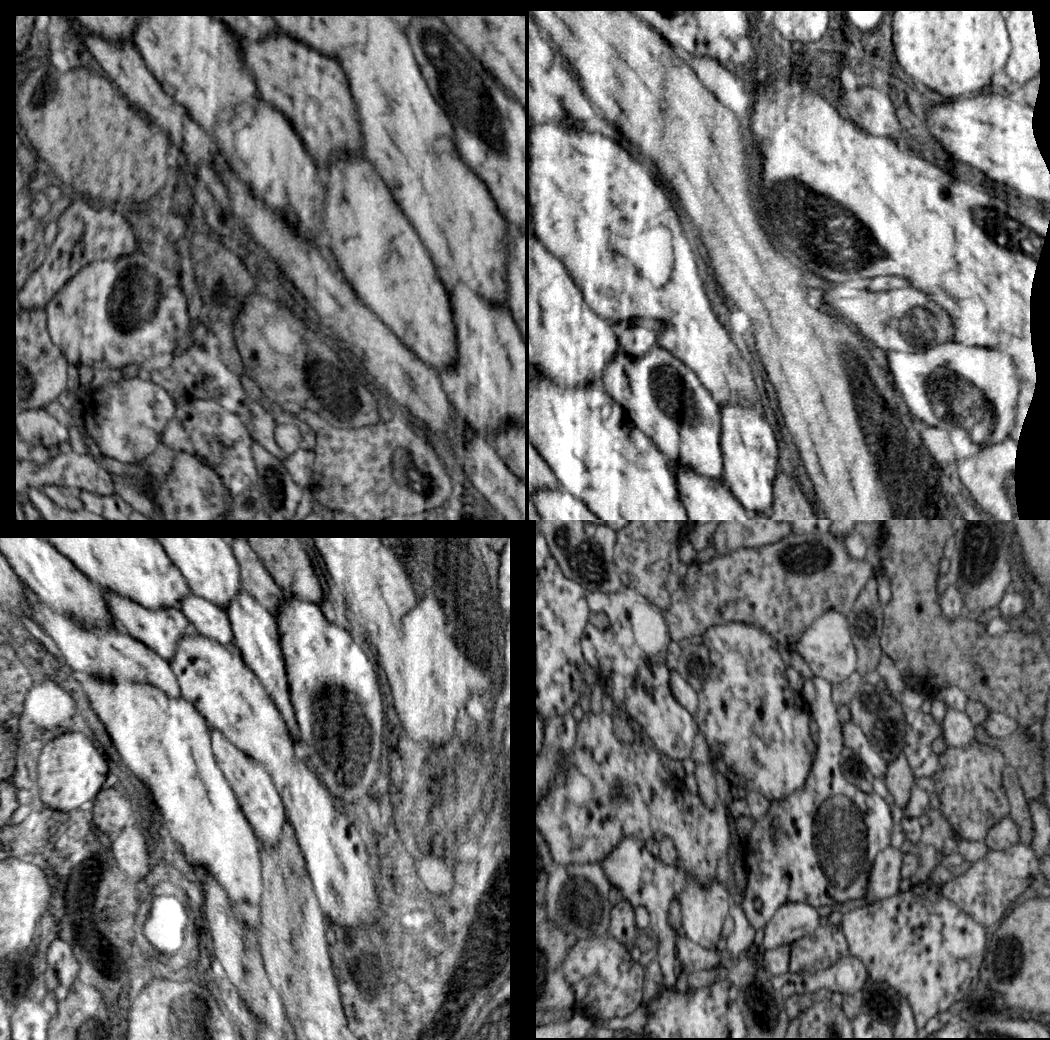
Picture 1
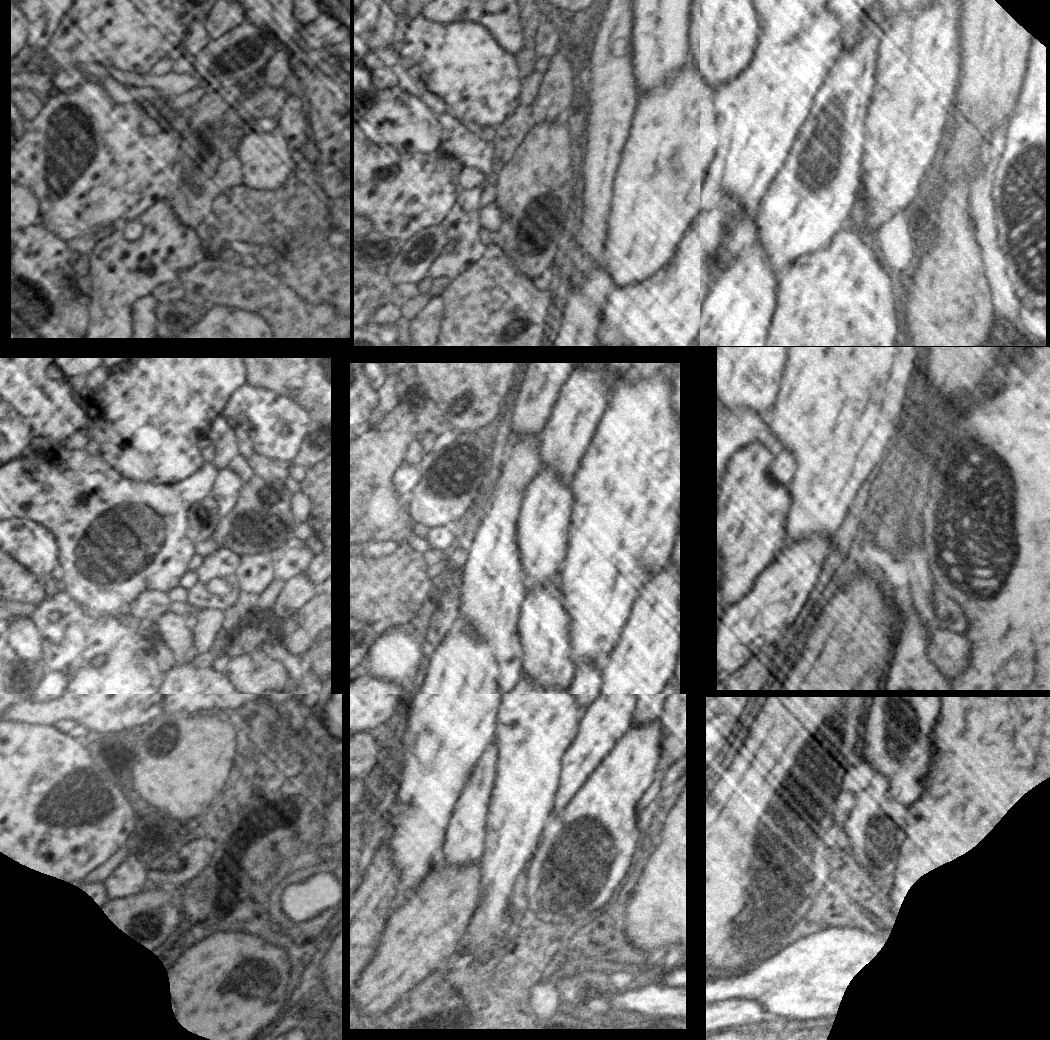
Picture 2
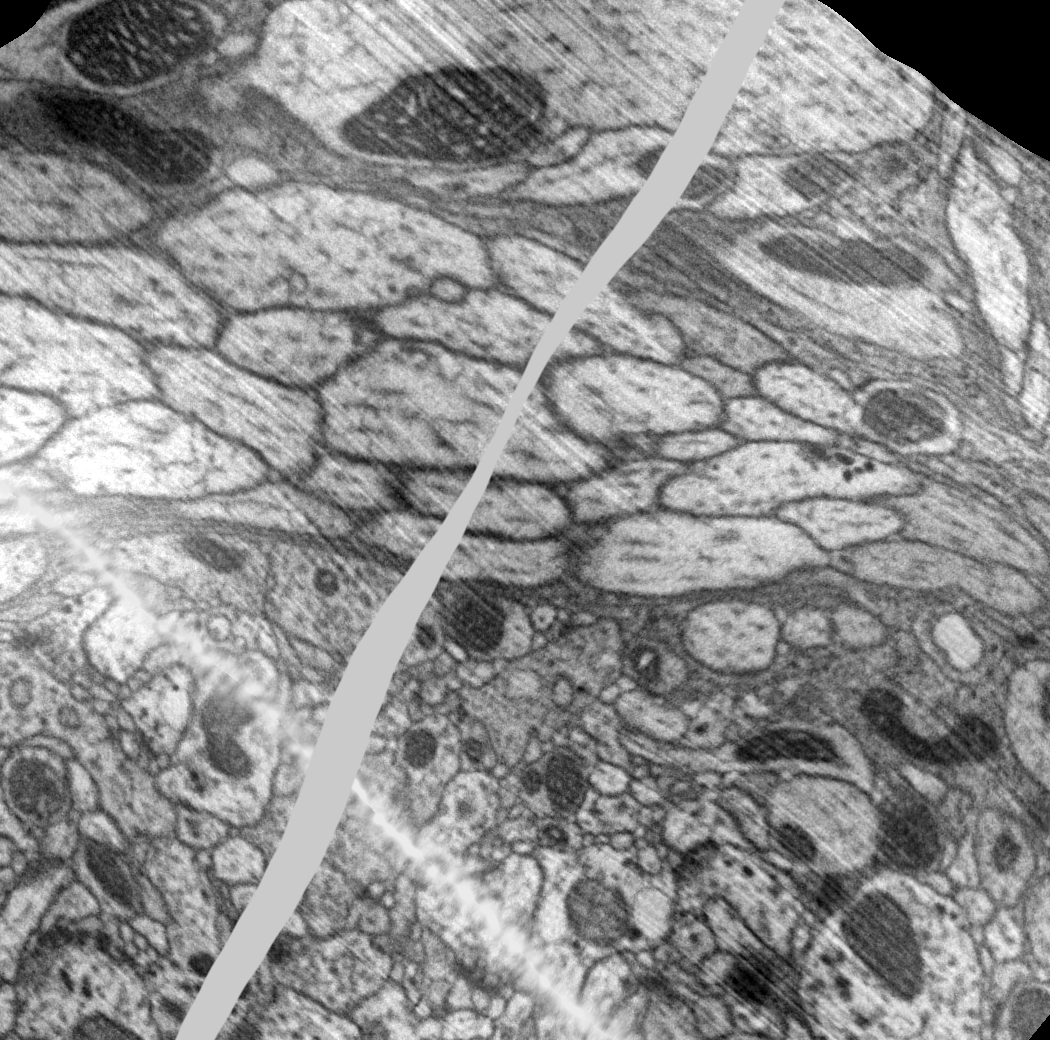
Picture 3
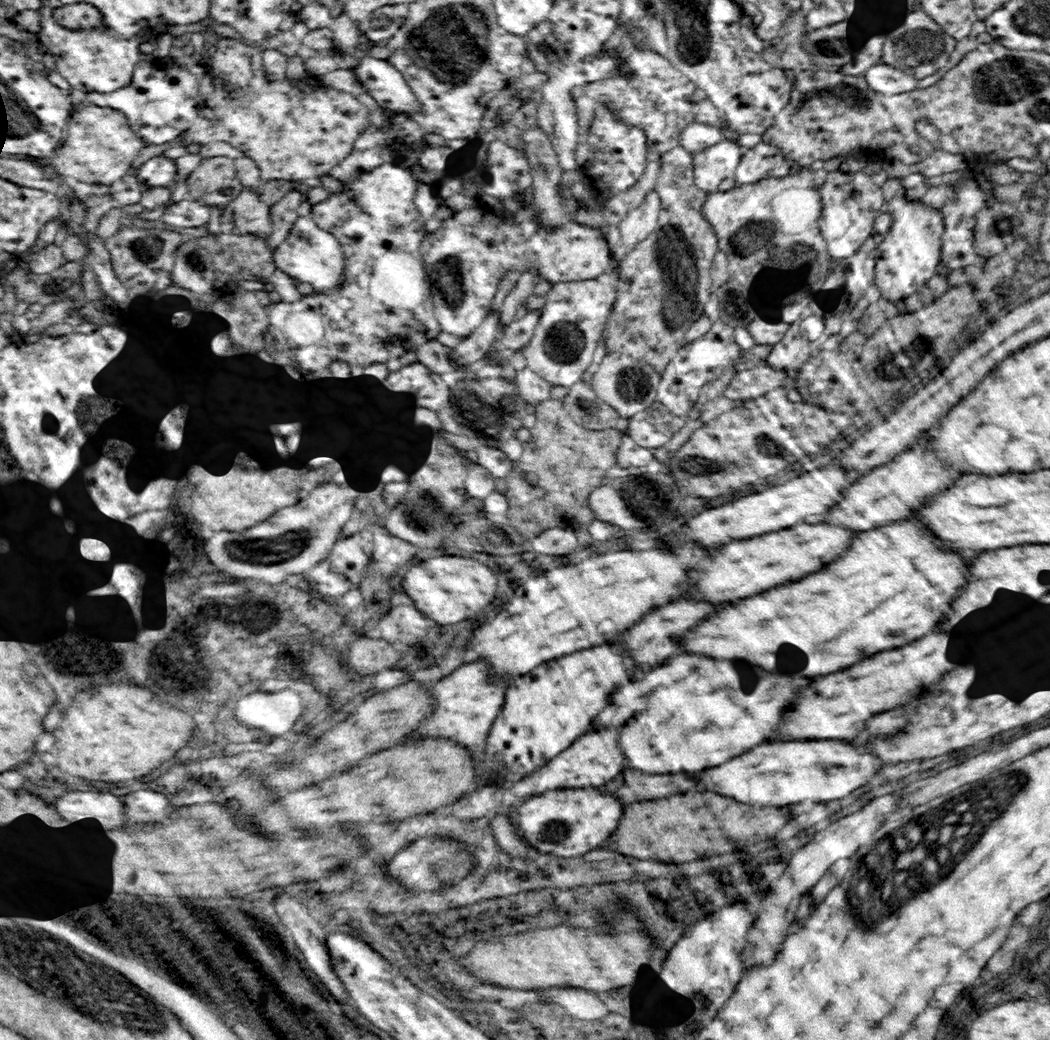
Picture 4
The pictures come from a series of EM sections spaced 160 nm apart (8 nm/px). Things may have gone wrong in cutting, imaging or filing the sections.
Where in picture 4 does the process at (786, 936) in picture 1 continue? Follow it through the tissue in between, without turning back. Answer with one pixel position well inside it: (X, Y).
(309, 255)

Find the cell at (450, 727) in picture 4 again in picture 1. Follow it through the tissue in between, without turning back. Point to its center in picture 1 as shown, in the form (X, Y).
(255, 792)

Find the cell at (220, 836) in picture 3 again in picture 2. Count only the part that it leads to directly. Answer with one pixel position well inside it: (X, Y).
(292, 122)

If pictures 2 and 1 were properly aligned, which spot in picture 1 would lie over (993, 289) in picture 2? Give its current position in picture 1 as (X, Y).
(658, 43)

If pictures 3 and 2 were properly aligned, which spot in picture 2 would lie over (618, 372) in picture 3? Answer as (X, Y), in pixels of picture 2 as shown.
(728, 574)

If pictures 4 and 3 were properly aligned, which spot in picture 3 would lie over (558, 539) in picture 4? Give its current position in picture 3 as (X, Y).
(581, 616)

